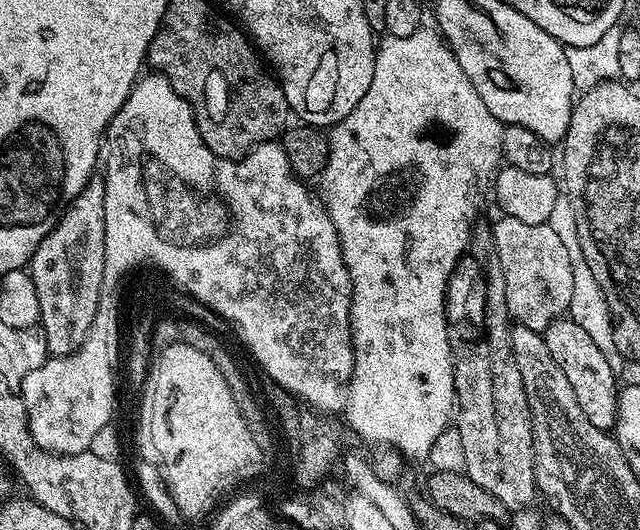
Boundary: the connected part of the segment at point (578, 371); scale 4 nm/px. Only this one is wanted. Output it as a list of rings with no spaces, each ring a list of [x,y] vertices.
[[[568,318],[551,322],[551,326],[545,329],[543,335],[547,350],[551,350],[551,358],[559,362],[559,370],[563,370],[567,382],[571,382],[571,390],[575,390],[575,402],[579,402],[579,410],[583,410],[583,415],[593,425],[599,426],[599,430],[609,432],[617,423],[619,376],[611,370],[603,350],[599,350],[593,339]]]

